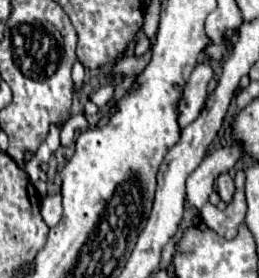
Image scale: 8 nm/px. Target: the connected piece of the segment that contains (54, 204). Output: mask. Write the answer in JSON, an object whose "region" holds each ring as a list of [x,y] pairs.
{"region":[[[48,195],[48,197],[44,197],[40,209],[42,209],[44,221],[56,225],[60,221],[60,217],[62,217],[62,199],[60,199],[60,195]]]}

